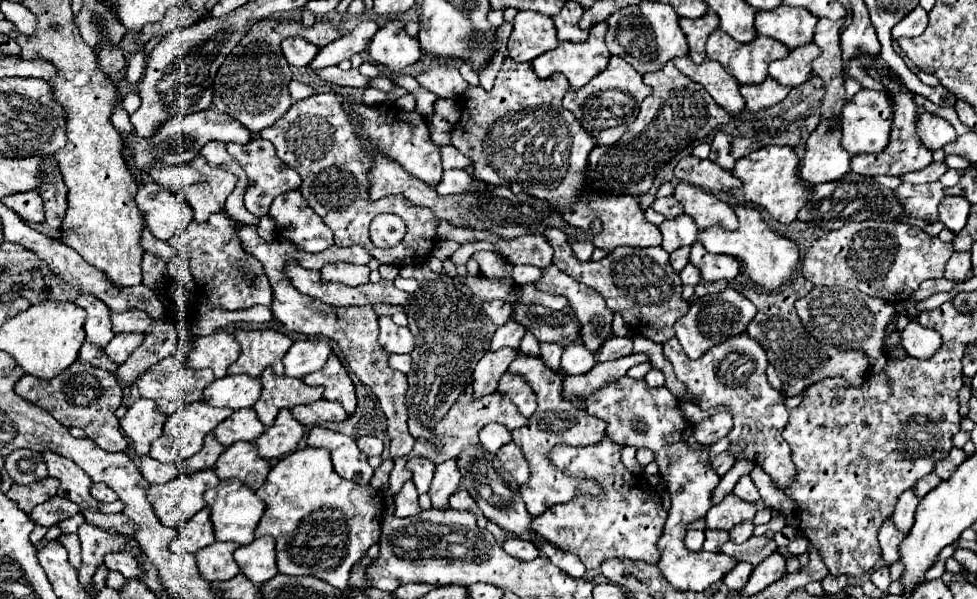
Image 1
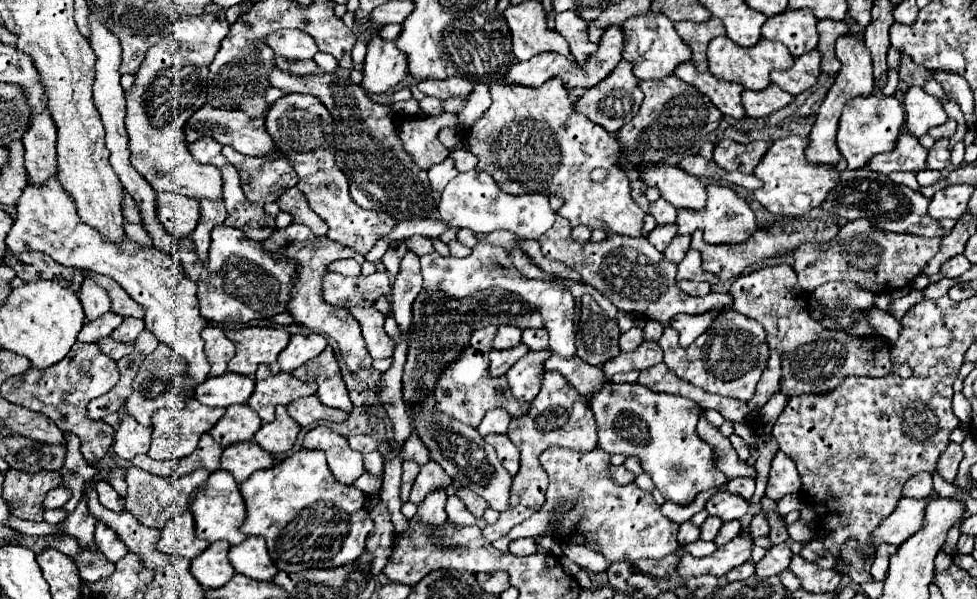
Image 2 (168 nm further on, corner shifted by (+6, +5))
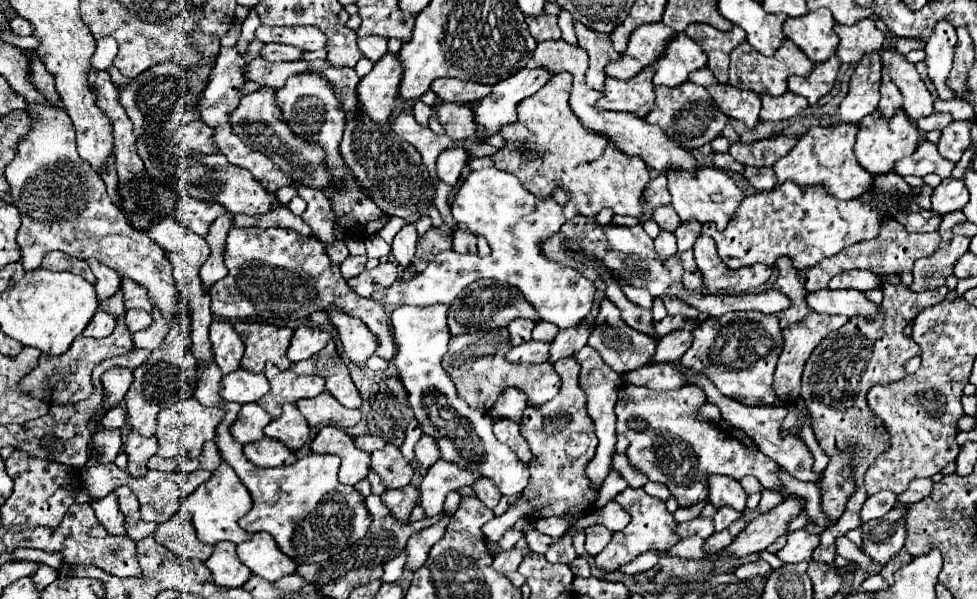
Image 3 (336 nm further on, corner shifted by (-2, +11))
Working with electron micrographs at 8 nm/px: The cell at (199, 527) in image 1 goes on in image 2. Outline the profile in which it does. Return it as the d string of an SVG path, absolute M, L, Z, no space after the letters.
M190 511L182 513L180 517L168 521L164 529L160 529L160 541L156 543L156 549L168 555L178 555L186 559L198 557L210 543L204 543L196 537L194 531L194 519Z

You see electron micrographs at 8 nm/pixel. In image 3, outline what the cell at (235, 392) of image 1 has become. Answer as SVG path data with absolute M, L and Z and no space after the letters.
M236 369L228 375L224 375L222 387L220 387L220 397L224 397L224 401L250 403L250 401L258 401L268 391L270 391L270 385L268 385L268 379L264 377L264 373L256 375L256 373L244 371L244 369Z

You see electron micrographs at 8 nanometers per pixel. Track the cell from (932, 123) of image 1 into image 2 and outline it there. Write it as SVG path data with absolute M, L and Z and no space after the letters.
M910 87L904 93L904 109L906 109L906 129L914 137L922 137L928 129L942 125L948 115L932 95L924 93L922 87Z

